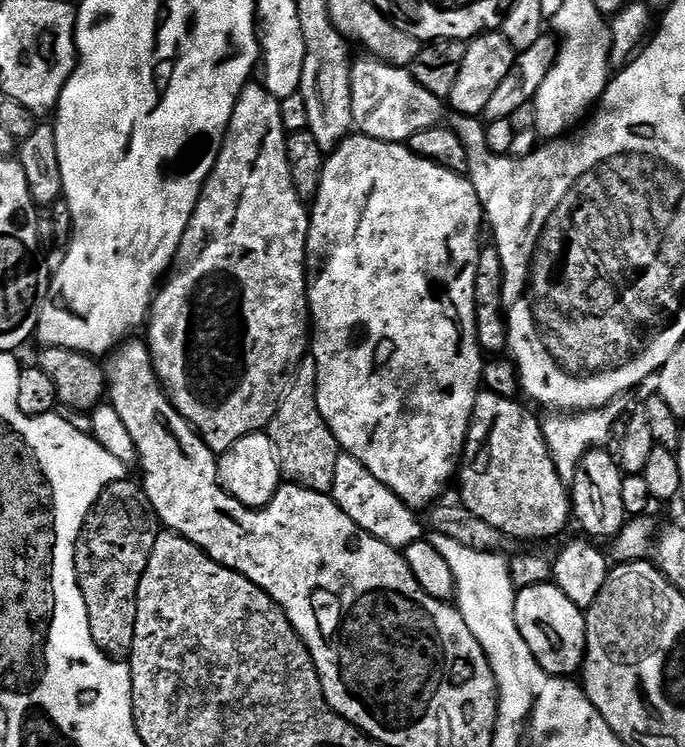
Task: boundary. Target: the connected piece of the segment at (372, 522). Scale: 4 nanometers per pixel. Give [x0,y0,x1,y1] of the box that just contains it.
[331,454,426,550]

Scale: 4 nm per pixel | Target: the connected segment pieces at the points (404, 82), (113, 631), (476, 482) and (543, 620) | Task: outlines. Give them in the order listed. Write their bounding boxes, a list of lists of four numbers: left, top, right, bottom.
[[351,58,446,142],[76,478,162,658],[458,390,570,540],[516,582,586,678]]

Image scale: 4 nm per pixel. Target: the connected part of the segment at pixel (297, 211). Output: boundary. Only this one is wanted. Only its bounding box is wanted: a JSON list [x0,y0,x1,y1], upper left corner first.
[146,82,310,454]

